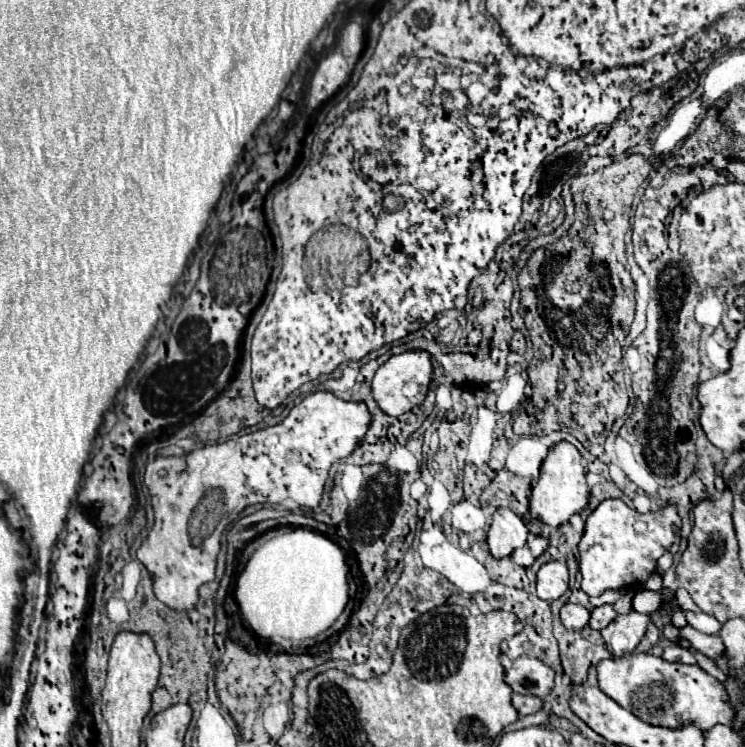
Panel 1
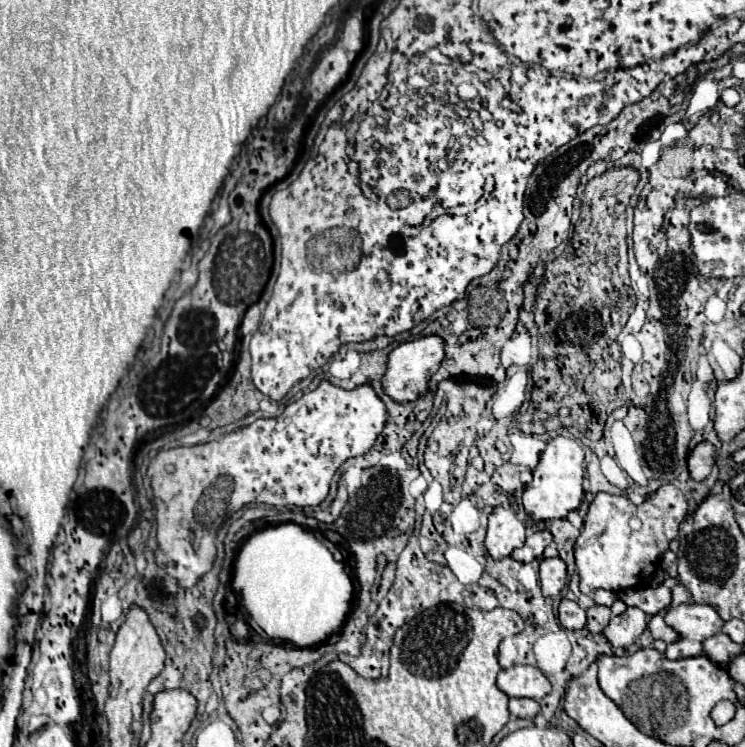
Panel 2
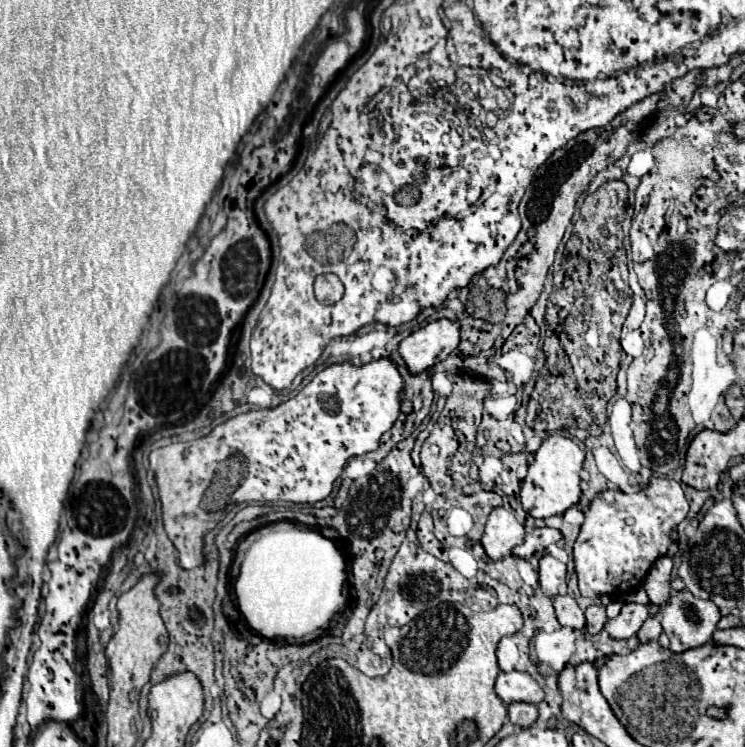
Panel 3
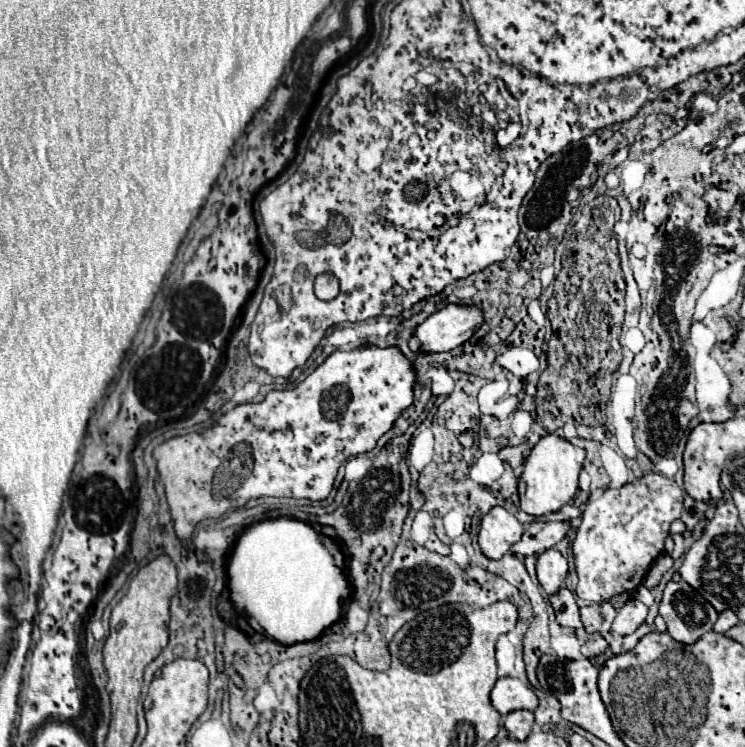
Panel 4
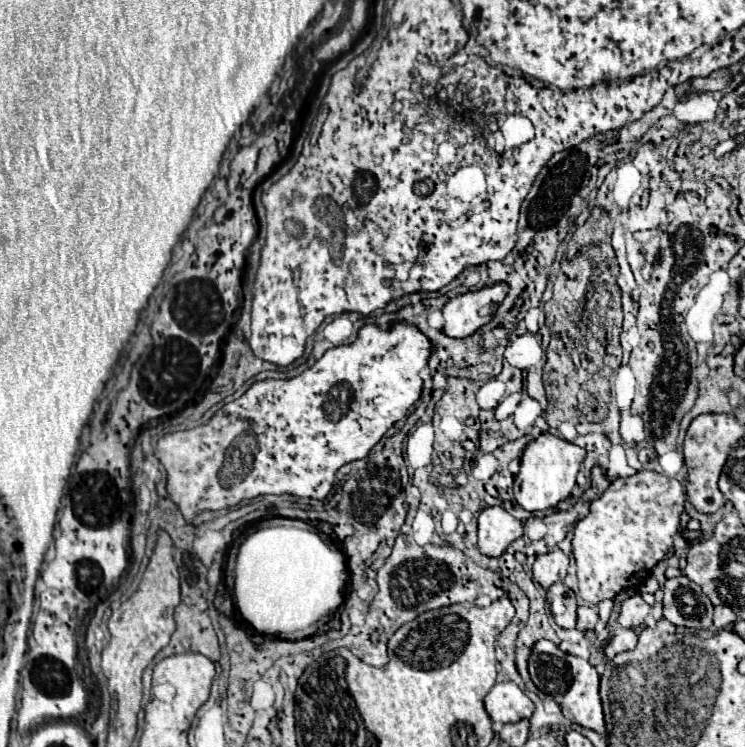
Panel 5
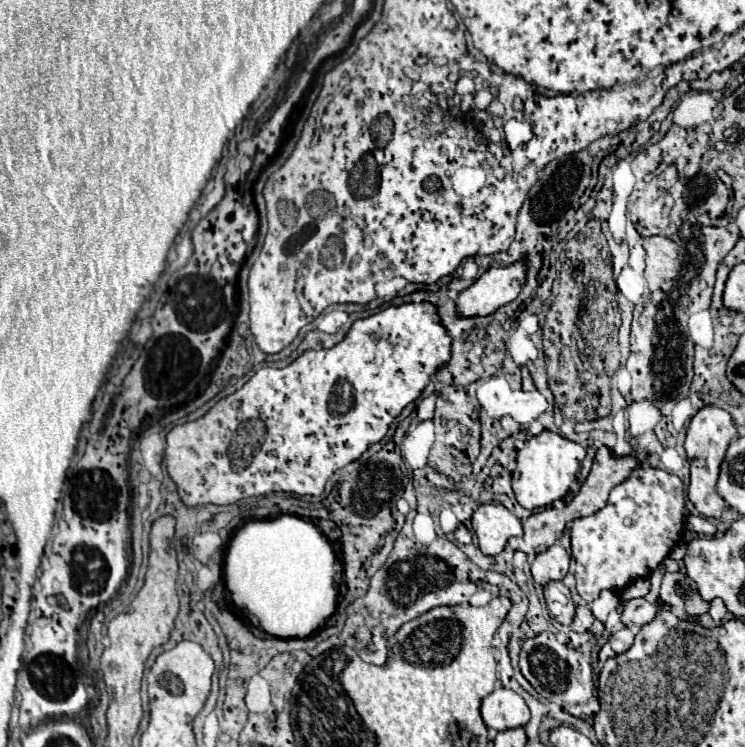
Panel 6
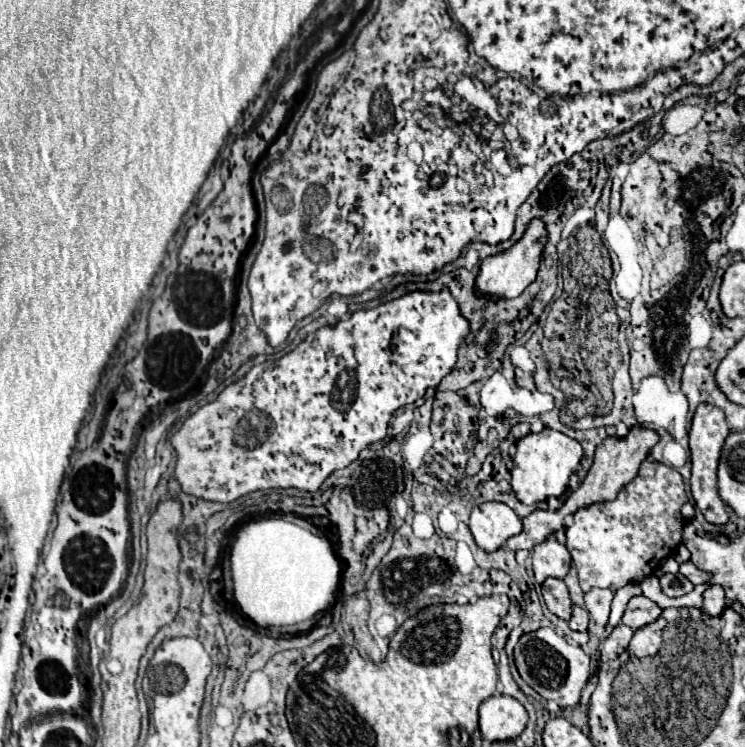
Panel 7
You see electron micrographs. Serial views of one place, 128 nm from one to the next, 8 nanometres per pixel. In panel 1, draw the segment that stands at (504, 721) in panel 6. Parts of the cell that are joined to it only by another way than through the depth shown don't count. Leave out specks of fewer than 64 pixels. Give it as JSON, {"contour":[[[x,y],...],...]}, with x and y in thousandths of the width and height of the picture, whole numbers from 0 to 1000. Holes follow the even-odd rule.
{"contour":[[[698,878],[690,892],[679,897],[677,913],[695,929],[714,929],[730,934],[744,921],[744,897],[722,881]]]}

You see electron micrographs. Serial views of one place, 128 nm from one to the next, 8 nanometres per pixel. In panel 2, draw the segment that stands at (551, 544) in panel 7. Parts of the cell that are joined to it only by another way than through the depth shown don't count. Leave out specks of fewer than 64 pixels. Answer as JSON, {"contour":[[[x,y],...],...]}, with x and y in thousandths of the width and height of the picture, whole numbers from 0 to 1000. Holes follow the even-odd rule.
{"contour":[[[730,747],[725,752],[725,784],[736,801],[752,798],[760,784],[760,755],[754,747]]]}

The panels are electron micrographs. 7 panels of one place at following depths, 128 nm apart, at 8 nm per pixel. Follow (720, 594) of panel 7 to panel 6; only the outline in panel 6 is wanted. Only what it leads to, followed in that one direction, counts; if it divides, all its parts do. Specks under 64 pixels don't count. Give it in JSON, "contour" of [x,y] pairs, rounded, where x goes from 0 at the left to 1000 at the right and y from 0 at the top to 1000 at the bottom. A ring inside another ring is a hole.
{"contour":[[[961,801],[961,803],[956,803],[956,806],[953,806],[953,817],[950,817],[950,819],[953,819],[956,830],[958,830],[961,835],[966,835],[966,833],[974,827],[974,819],[977,819],[977,817],[974,817],[972,806],[969,806],[966,801]]]}

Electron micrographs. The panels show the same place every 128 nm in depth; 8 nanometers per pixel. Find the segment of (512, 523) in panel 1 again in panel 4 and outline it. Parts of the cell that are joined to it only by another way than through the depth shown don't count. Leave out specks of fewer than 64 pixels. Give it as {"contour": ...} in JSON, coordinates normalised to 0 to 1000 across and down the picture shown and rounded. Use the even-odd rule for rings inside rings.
{"contour":[[[663,677],[644,699],[642,728],[652,747],[674,747],[703,715],[703,704],[677,680]]]}

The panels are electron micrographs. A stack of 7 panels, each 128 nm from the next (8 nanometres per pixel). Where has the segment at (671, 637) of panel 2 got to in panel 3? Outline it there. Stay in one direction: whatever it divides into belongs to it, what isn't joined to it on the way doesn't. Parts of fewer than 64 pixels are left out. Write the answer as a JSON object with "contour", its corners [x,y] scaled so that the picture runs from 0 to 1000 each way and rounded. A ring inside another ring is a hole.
{"contour":[[[872,825],[872,827],[862,835],[862,841],[856,843],[854,854],[856,854],[859,859],[870,859],[870,857],[883,854],[886,846],[889,846],[889,835],[886,835],[886,830],[883,830],[881,825]]]}

